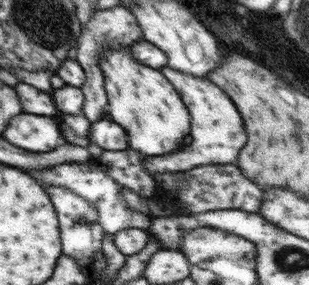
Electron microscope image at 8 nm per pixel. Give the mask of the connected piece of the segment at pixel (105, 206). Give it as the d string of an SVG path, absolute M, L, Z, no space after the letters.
M59 164L59 166L51 166L51 168L41 168L41 170L27 170L27 174L37 176L43 186L63 186L63 188L67 188L77 196L84 198L85 201L93 203L99 215L99 224L106 233L114 235L120 230L129 228L149 231L152 223L151 216L131 210L120 197L120 184L117 184L100 168L93 168L89 164Z

